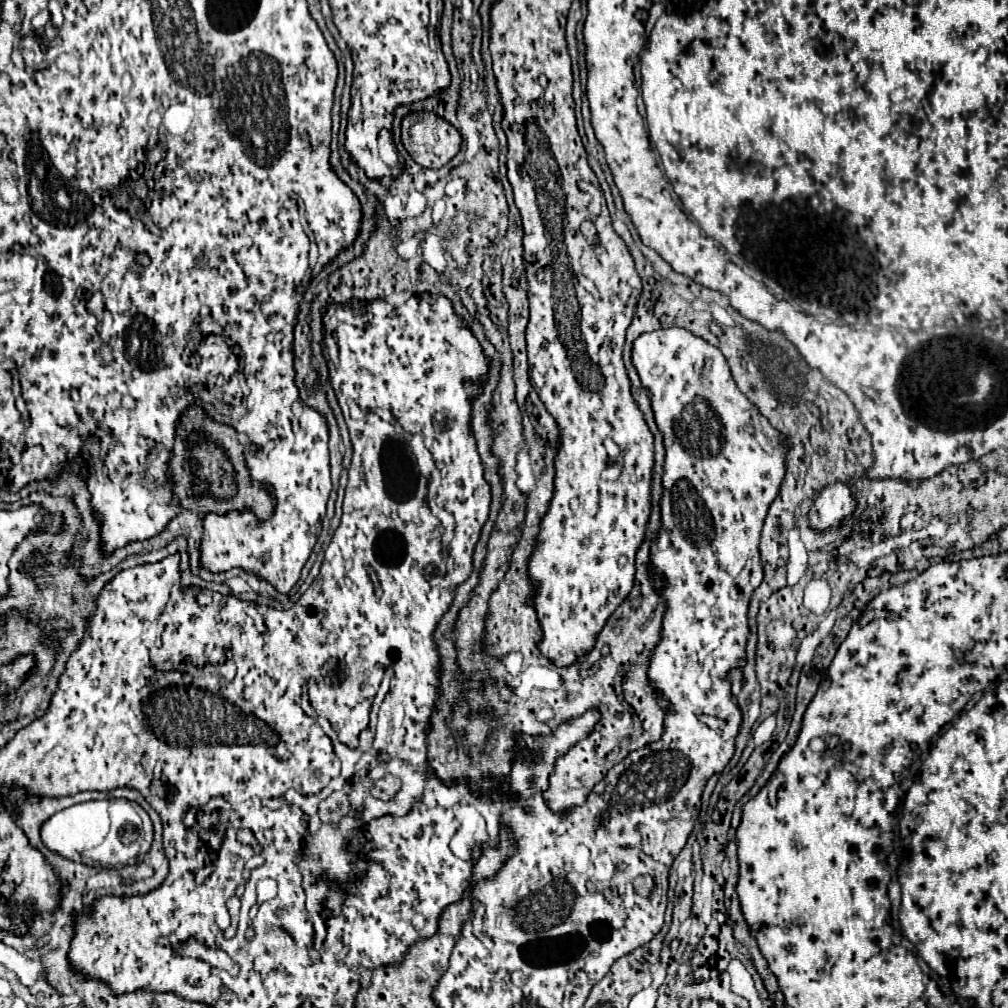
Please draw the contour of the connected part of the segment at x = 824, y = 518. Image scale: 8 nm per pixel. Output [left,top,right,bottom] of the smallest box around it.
[810,482,856,530]

